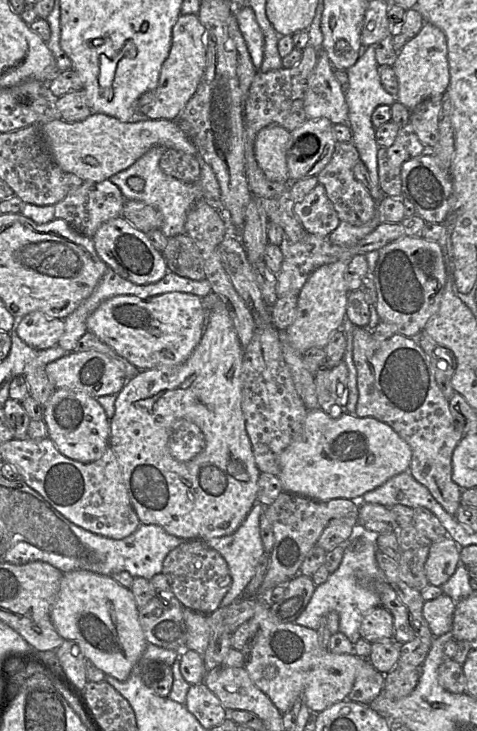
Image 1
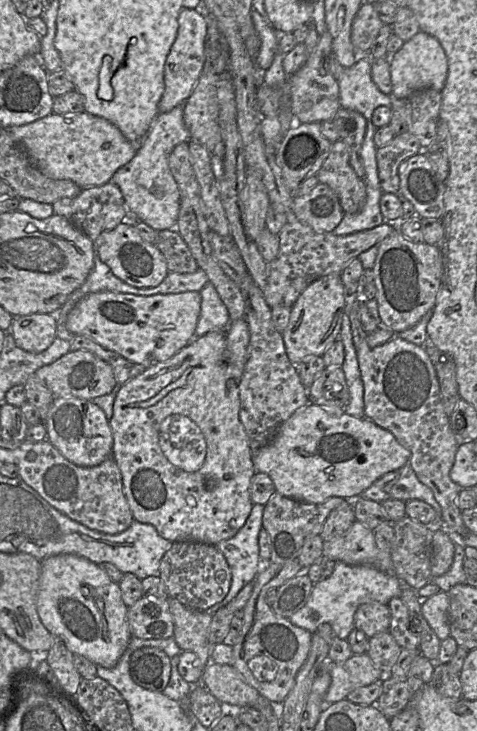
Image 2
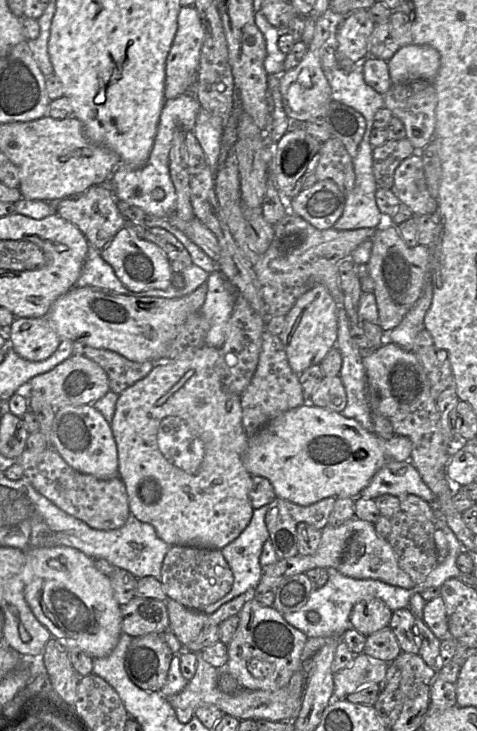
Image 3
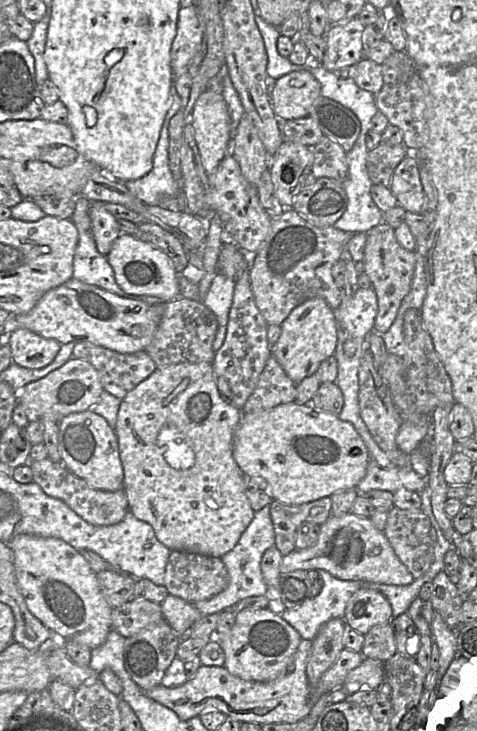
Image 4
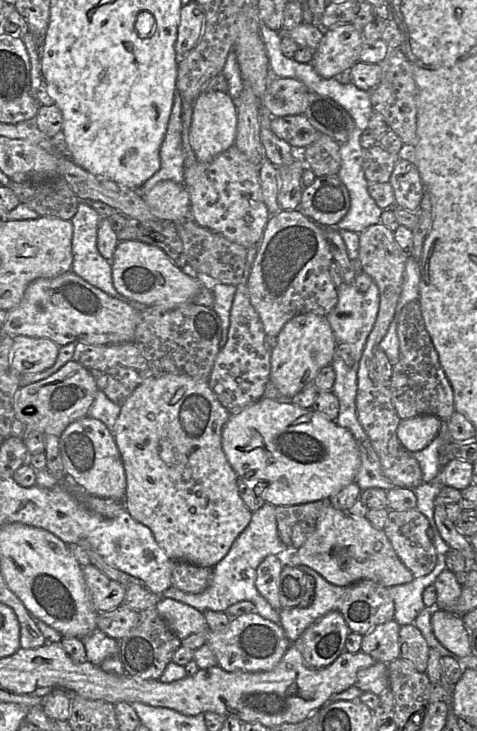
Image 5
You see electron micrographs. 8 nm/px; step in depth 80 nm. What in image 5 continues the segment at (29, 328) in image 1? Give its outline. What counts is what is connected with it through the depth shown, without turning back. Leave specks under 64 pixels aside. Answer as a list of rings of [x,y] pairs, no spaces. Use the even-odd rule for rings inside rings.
[[[24,335],[13,339],[10,370],[16,375],[39,373],[55,363],[60,346],[52,340]]]

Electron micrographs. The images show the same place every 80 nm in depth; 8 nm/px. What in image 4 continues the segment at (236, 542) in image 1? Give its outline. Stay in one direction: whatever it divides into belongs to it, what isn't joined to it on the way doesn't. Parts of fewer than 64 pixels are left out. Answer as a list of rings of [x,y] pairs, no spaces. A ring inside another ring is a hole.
[[[266,505],[254,513],[251,523],[241,534],[234,548],[221,557],[229,575],[228,586],[208,600],[190,604],[194,604],[203,615],[210,615],[234,607],[239,601],[248,597],[271,595],[264,582],[260,562],[264,552],[273,546],[275,546],[273,522],[270,516],[270,506]]]

